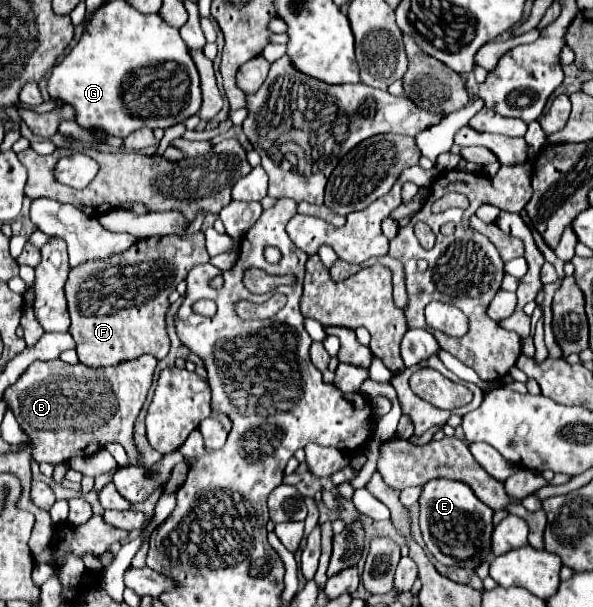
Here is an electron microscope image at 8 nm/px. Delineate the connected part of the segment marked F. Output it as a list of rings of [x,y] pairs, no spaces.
[[[203,232],[193,234],[187,240],[175,236],[153,236],[137,240],[125,254],[117,258],[105,258],[101,262],[85,262],[85,266],[75,266],[69,272],[69,280],[65,286],[69,314],[71,314],[71,336],[77,342],[77,354],[85,366],[113,366],[119,362],[135,360],[141,354],[153,354],[157,360],[163,360],[169,352],[169,336],[165,330],[165,312],[169,308],[169,294],[175,286],[187,276],[187,272],[197,266],[209,262],[209,254],[205,250]]]

